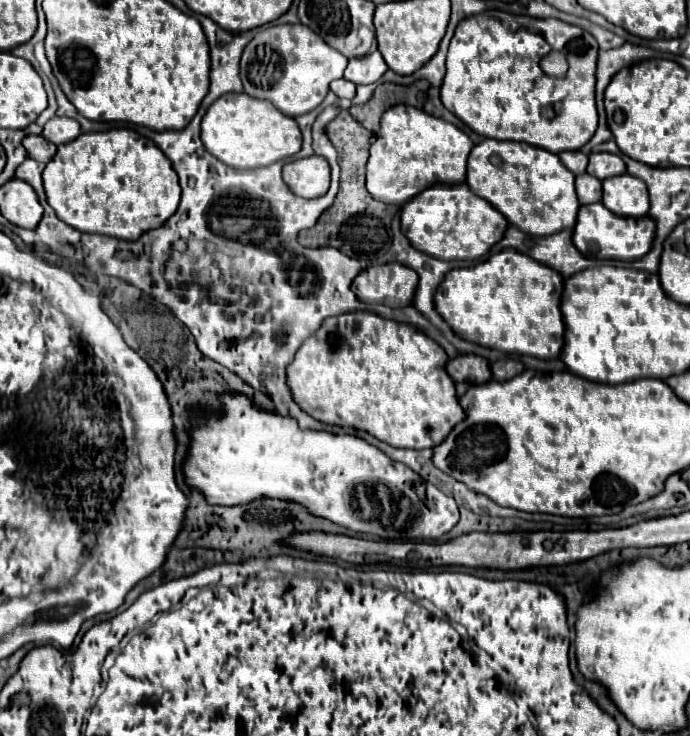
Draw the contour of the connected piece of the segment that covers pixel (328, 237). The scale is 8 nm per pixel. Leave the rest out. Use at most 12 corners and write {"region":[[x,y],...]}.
{"region":[[349,111],[327,135],[339,153],[335,203],[299,233],[377,261],[391,245],[391,213],[365,189],[375,135]]}

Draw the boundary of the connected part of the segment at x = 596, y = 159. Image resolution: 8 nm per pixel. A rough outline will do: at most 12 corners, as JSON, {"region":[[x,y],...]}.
{"region":[[591,153],[587,173],[603,181],[625,173],[613,153]]}

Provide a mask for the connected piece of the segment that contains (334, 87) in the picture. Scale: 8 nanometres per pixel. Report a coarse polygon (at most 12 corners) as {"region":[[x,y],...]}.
{"region":[[347,79],[331,83],[339,99],[353,99],[355,85]]}

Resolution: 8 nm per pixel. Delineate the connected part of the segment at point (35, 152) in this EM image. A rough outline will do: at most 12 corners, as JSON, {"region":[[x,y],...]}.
{"region":[[27,135],[23,145],[31,159],[49,163],[55,145],[41,135]]}

